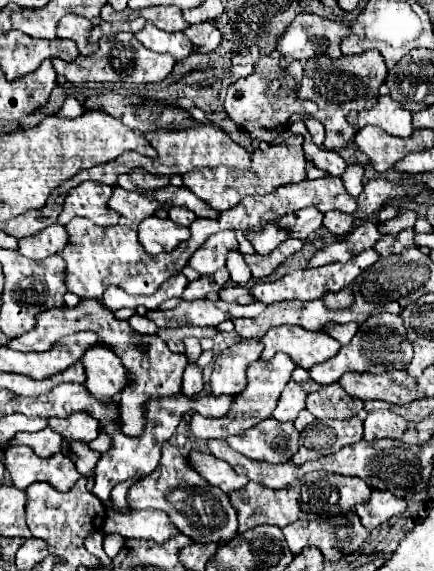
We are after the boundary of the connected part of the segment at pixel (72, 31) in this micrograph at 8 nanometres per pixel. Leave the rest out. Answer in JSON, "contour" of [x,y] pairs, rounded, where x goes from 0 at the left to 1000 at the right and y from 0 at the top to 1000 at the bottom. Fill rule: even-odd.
{"contour":[[[147,28],[134,39],[134,63],[171,70],[180,77],[184,95],[194,95],[194,98],[226,88],[226,77],[203,74],[207,53],[212,53],[212,39],[198,35],[194,28]]]}

